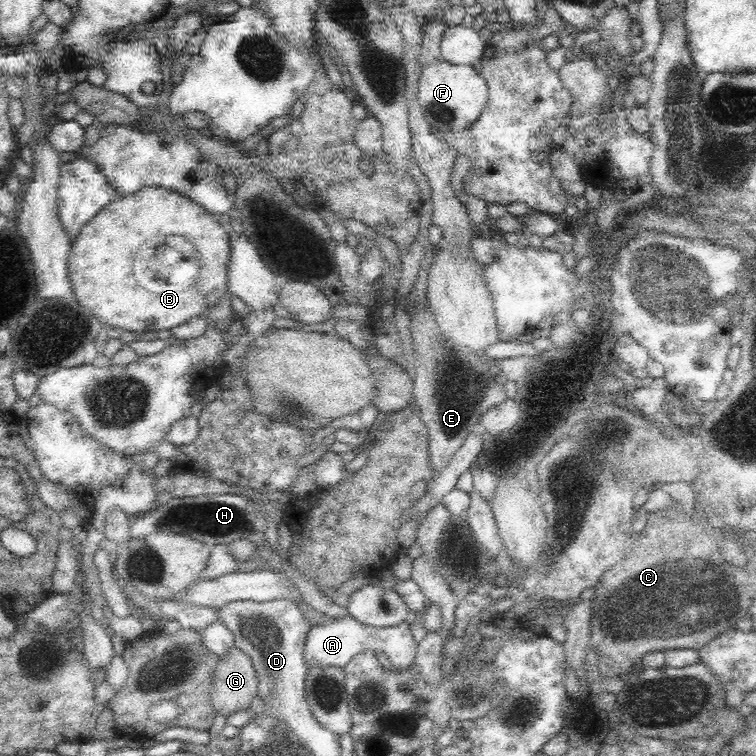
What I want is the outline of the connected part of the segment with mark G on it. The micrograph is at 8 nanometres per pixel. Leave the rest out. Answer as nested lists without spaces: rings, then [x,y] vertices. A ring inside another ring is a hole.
[[[236,647],[219,657],[210,690],[214,712],[225,717],[246,710],[257,700],[258,677],[250,657]]]

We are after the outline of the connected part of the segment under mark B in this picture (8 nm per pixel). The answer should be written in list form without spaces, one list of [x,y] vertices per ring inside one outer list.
[[[144,187],[139,191],[133,192],[131,195],[120,197],[118,200],[112,200],[102,210],[96,213],[82,228],[74,240],[68,254],[68,277],[72,282],[73,296],[76,300],[88,308],[102,324],[106,326],[114,326],[114,328],[122,328],[121,332],[135,332],[138,335],[151,331],[153,333],[160,330],[172,330],[175,326],[186,324],[191,318],[202,317],[207,311],[215,306],[219,299],[229,293],[228,281],[228,258],[230,258],[230,237],[229,231],[218,223],[216,218],[200,206],[198,203],[162,187]]]

